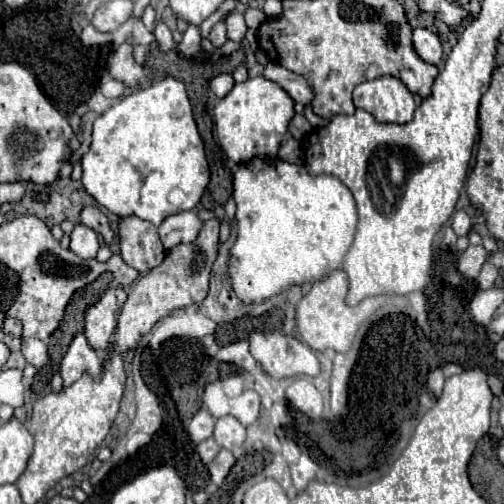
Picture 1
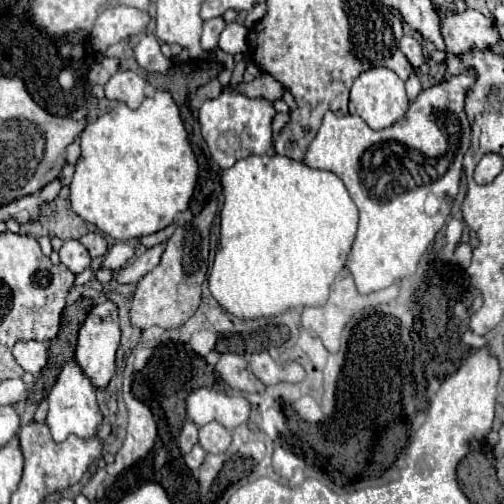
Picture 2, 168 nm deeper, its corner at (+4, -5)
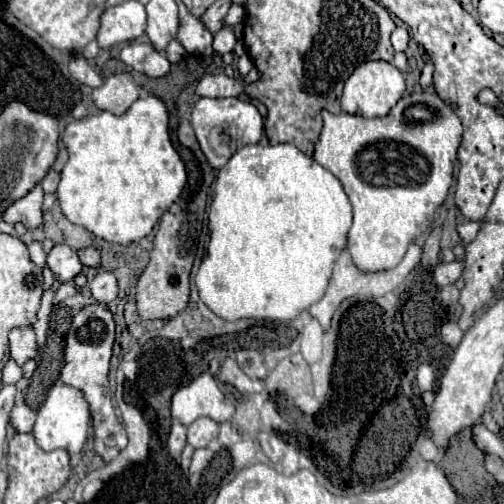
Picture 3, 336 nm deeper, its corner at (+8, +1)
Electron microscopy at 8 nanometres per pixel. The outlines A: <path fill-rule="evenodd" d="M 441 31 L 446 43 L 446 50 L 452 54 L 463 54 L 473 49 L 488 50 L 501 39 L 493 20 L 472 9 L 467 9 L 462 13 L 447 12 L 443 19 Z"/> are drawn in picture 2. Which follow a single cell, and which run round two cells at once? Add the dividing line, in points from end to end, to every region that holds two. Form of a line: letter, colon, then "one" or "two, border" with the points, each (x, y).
A: one

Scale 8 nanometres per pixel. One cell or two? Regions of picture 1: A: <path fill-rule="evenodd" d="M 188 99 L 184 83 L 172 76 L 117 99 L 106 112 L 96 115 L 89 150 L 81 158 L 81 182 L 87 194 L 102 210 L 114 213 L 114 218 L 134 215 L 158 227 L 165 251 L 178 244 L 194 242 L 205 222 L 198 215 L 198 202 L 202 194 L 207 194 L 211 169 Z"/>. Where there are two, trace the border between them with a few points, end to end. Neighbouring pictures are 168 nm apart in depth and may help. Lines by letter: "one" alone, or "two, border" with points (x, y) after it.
A: two, border (198, 208), (171, 213), (156, 226)

